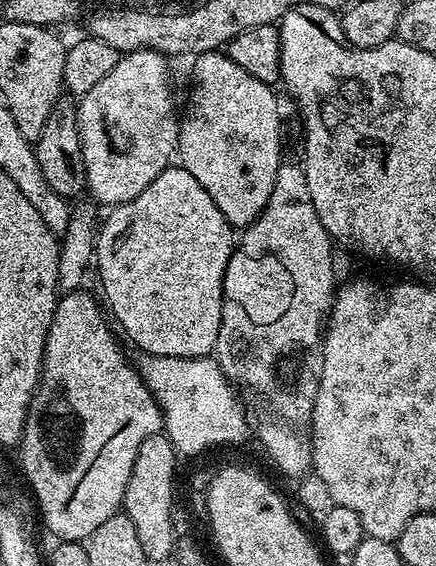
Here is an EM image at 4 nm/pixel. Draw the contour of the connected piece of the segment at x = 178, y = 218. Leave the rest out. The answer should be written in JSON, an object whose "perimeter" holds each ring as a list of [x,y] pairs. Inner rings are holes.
{"perimeter":[[[171,166],[165,168],[147,188],[140,190],[140,194],[136,198],[111,207],[109,212],[110,217],[103,224],[101,222],[96,232],[96,268],[98,266],[98,276],[102,279],[102,292],[106,295],[107,302],[110,303],[111,313],[109,312],[109,315],[111,317],[114,315],[118,319],[118,324],[126,331],[127,338],[136,347],[142,348],[138,350],[147,356],[167,356],[168,358],[184,358],[185,360],[209,357],[214,351],[215,342],[218,341],[218,332],[224,326],[222,283],[230,256],[236,247],[236,236],[233,236],[235,233],[232,231],[231,224],[224,218],[224,214],[220,214],[216,202],[212,202],[208,190],[204,190],[204,186],[200,186],[200,182],[196,182],[196,178],[192,178],[192,174],[188,174],[186,168]]]}

